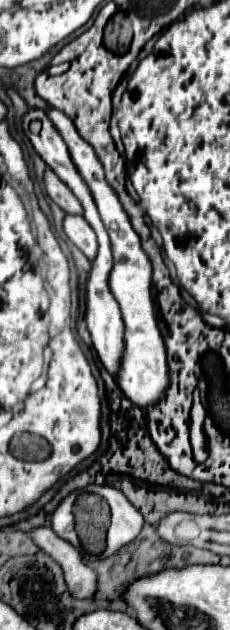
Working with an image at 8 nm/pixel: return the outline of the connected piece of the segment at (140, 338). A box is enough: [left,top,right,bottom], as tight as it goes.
[47,109,169,407]

